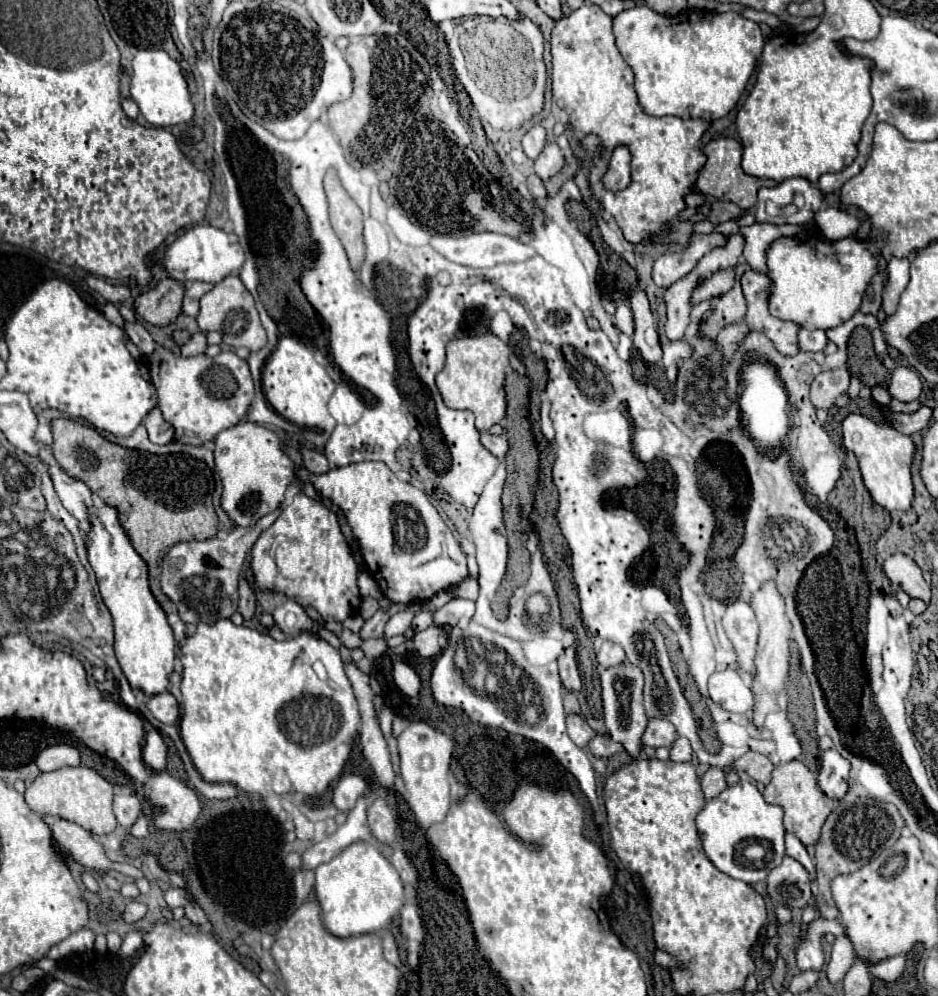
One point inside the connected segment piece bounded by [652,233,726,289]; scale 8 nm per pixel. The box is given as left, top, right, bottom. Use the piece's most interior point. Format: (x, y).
(668, 268)

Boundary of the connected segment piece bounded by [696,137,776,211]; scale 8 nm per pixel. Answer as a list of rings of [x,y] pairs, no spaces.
[[[720,137],[720,139],[712,139],[710,143],[706,143],[702,147],[702,153],[708,157],[704,167],[698,173],[696,179],[696,189],[704,195],[716,197],[716,199],[724,199],[724,201],[732,201],[736,203],[740,209],[748,211],[756,205],[756,193],[760,187],[774,187],[774,181],[766,181],[766,179],[758,179],[752,175],[746,175],[740,167],[742,161],[742,147],[736,139],[732,137]]]

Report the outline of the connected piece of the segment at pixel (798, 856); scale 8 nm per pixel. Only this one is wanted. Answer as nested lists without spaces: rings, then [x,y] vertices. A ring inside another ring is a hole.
[[[790,833],[786,835],[786,855],[788,855],[788,857],[794,857],[798,863],[802,863],[804,869],[810,873],[812,879],[816,877],[816,873],[814,873],[814,863],[812,863],[812,859],[810,859],[806,847],[798,841],[798,837],[794,837],[794,835],[790,835]]]

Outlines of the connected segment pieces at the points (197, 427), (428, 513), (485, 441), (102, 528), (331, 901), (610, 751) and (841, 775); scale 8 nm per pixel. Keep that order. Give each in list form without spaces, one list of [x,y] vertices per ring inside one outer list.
[[[124,321],[124,331],[148,361],[150,377],[158,391],[158,409],[162,411],[164,421],[174,427],[176,441],[200,447],[214,441],[222,429],[228,429],[244,419],[254,399],[254,383],[246,361],[236,353],[224,351],[216,357],[182,357],[156,343],[140,321]]]
[[[352,463],[322,475],[312,475],[299,465],[295,471],[302,482],[314,483],[316,491],[342,509],[360,541],[370,575],[392,603],[424,603],[438,591],[456,587],[468,577],[466,557],[426,493],[400,481],[384,463]]]
[[[480,433],[480,443],[494,455],[494,457],[498,457],[500,461],[504,459],[504,455],[506,455],[506,451],[508,451],[508,441],[506,441],[506,437],[504,435],[490,435],[490,433]]]
[[[102,505],[100,509],[90,509],[90,529],[88,537],[88,559],[98,577],[98,587],[106,607],[114,619],[114,651],[116,659],[130,683],[130,687],[140,689],[144,695],[154,697],[168,691],[168,675],[174,671],[176,641],[166,615],[148,587],[148,567],[142,557],[130,545],[114,507]]]
[[[354,843],[330,863],[316,867],[314,889],[322,909],[322,921],[336,937],[380,931],[404,905],[404,887],[398,871],[372,843]]]
[[[596,735],[594,741],[590,741],[588,745],[588,751],[594,755],[594,757],[612,757],[616,753],[622,753],[622,745],[610,741],[610,737],[602,737],[602,735]]]
[[[828,749],[820,757],[818,785],[830,799],[842,799],[848,791],[850,761],[844,759],[836,749]]]

